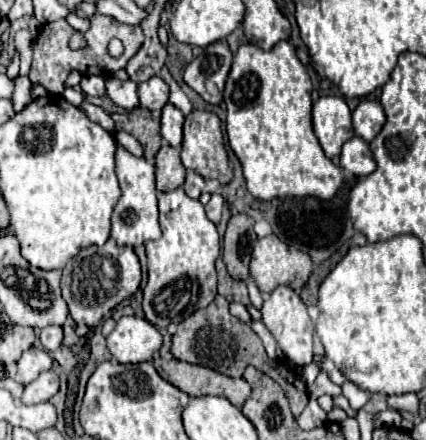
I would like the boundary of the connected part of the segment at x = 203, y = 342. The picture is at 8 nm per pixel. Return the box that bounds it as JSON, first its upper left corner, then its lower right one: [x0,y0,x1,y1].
[172,296,308,418]

